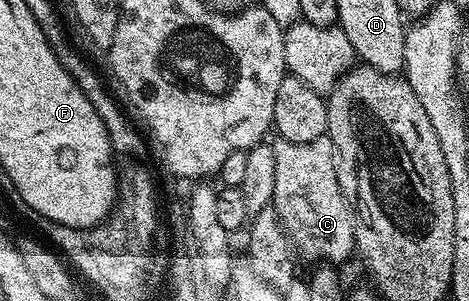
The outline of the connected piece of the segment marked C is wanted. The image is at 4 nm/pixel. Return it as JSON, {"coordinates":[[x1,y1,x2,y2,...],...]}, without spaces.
{"coordinates":[[277,137,275,141,271,143,274,152,274,196,271,207,284,223,284,231,292,239,293,247,301,255,304,253,308,258,316,258,312,260,323,260,328,264,341,264,348,257,353,257,356,219,348,197,338,184,336,149,332,141,294,144,282,137]]}

